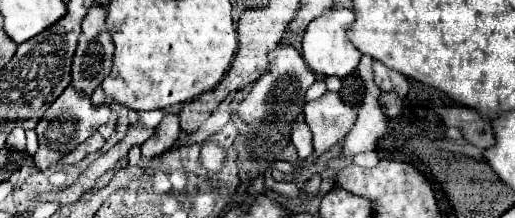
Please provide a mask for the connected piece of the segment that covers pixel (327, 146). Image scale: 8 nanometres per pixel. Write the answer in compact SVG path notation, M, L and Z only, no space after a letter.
M327 91L325 96L305 106L305 118L313 132L313 156L321 156L327 150L331 150L339 140L347 136L347 126L351 126L357 118L357 106L345 106L337 92Z

